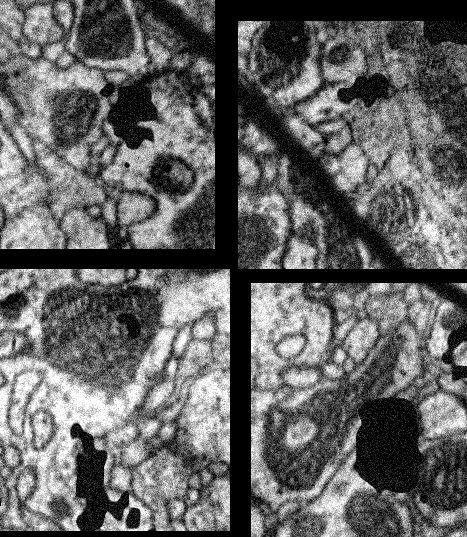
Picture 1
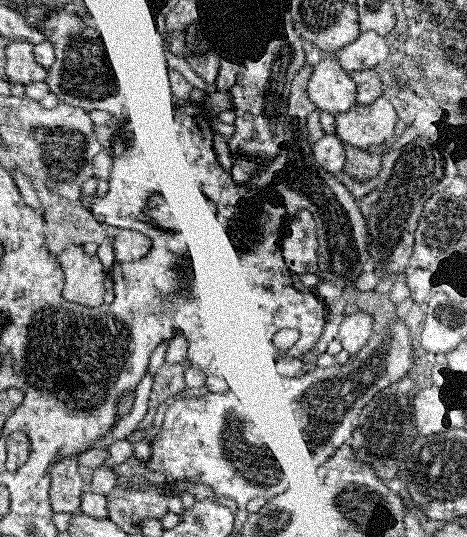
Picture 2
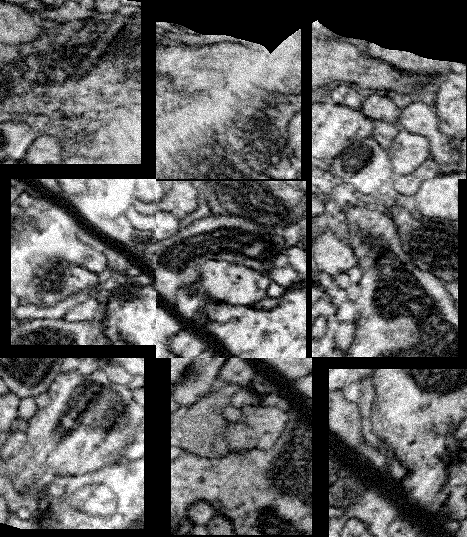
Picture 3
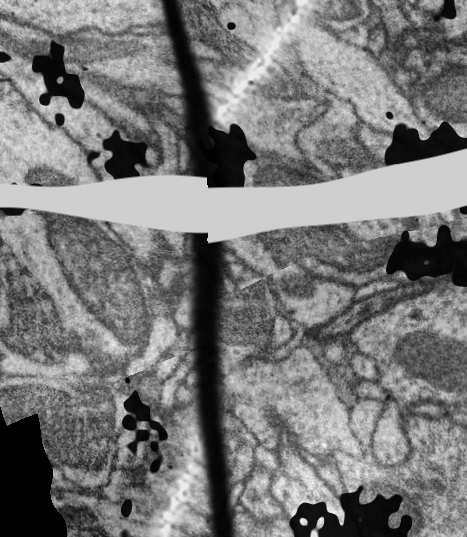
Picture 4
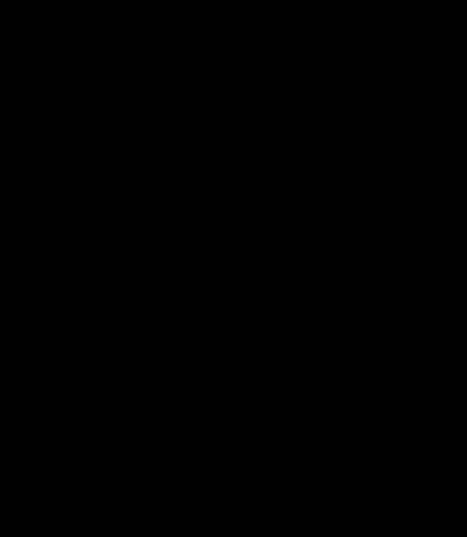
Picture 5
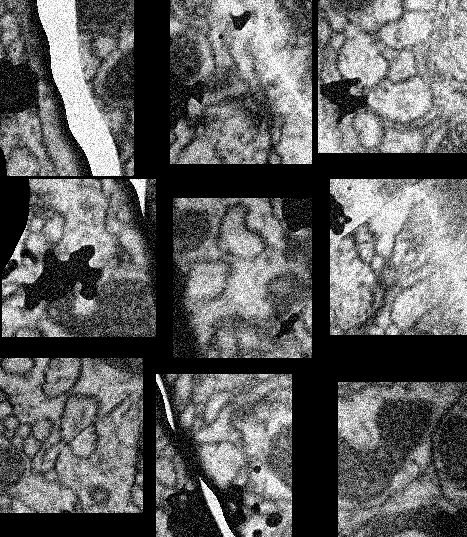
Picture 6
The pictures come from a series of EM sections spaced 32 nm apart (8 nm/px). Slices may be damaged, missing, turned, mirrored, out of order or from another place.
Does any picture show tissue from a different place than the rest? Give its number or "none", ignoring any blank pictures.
4

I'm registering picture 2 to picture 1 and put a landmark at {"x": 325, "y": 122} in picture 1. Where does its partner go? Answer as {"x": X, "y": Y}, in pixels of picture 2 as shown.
{"x": 359, "y": 71}

